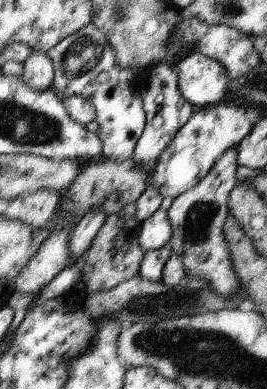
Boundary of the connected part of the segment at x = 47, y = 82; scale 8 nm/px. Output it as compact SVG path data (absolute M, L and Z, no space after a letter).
M32 50L23 65L23 73L20 77L31 90L42 92L51 88L55 68L47 53Z

